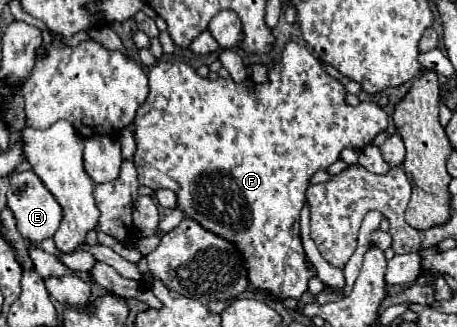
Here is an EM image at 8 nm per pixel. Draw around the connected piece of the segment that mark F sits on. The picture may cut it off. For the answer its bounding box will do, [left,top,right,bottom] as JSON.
[133,43,389,299]

